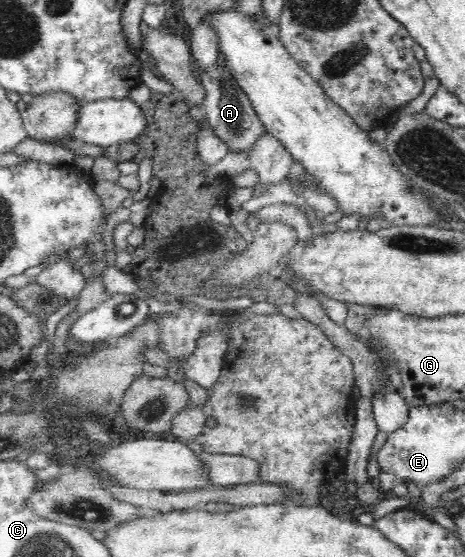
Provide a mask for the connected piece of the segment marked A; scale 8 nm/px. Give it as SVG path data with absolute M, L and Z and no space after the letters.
M220 61L214 62L201 71L201 80L206 88L205 116L215 135L228 143L230 153L250 151L250 147L256 143L258 137L262 137L266 133L266 129L248 96L232 74L230 64L223 62L220 66Z

